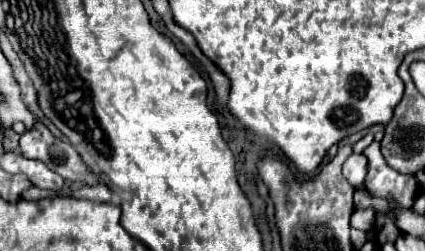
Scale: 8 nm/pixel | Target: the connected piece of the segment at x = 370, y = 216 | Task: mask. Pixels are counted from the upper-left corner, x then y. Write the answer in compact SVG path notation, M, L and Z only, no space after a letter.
M356 209L352 215L352 227L364 231L374 229L374 215L376 215L374 209Z

